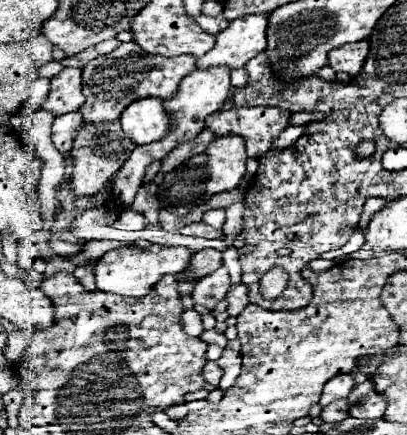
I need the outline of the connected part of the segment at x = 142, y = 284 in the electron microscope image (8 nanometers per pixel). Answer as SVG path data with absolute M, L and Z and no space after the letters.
M152 244L146 250L140 250L138 246L126 246L106 252L104 258L96 264L94 276L96 286L102 292L112 292L118 296L144 296L162 276L166 274L180 274L188 268L188 262L192 258L192 252L188 248L168 248L168 246L156 246Z

